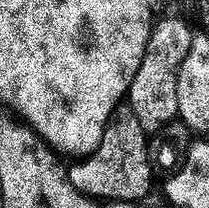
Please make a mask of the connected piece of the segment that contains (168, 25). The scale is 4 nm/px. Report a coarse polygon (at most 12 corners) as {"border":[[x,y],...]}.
{"border":[[154,21],[126,99],[149,134],[178,117],[193,28]]}

